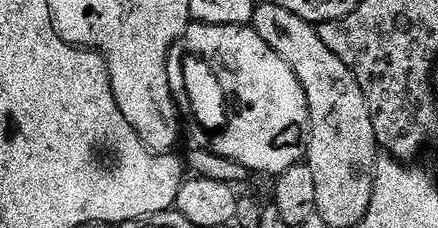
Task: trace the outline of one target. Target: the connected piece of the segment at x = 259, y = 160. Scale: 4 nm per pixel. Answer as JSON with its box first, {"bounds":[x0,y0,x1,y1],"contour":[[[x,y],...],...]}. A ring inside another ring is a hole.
{"bounds":[168,23,310,175],"contour":[[[193,23],[174,43],[168,60],[168,74],[170,75],[170,91],[176,100],[176,108],[181,111],[190,110],[191,103],[187,97],[186,75],[184,61],[187,57],[198,57],[205,61],[218,77],[219,83],[227,93],[230,102],[227,125],[211,139],[211,152],[218,157],[225,157],[242,167],[246,167],[253,174],[272,173],[279,175],[290,167],[301,164],[308,152],[308,132],[310,127],[310,107],[306,99],[306,91],[294,75],[294,71],[270,46],[258,35],[256,30],[246,25],[202,25]]]}

